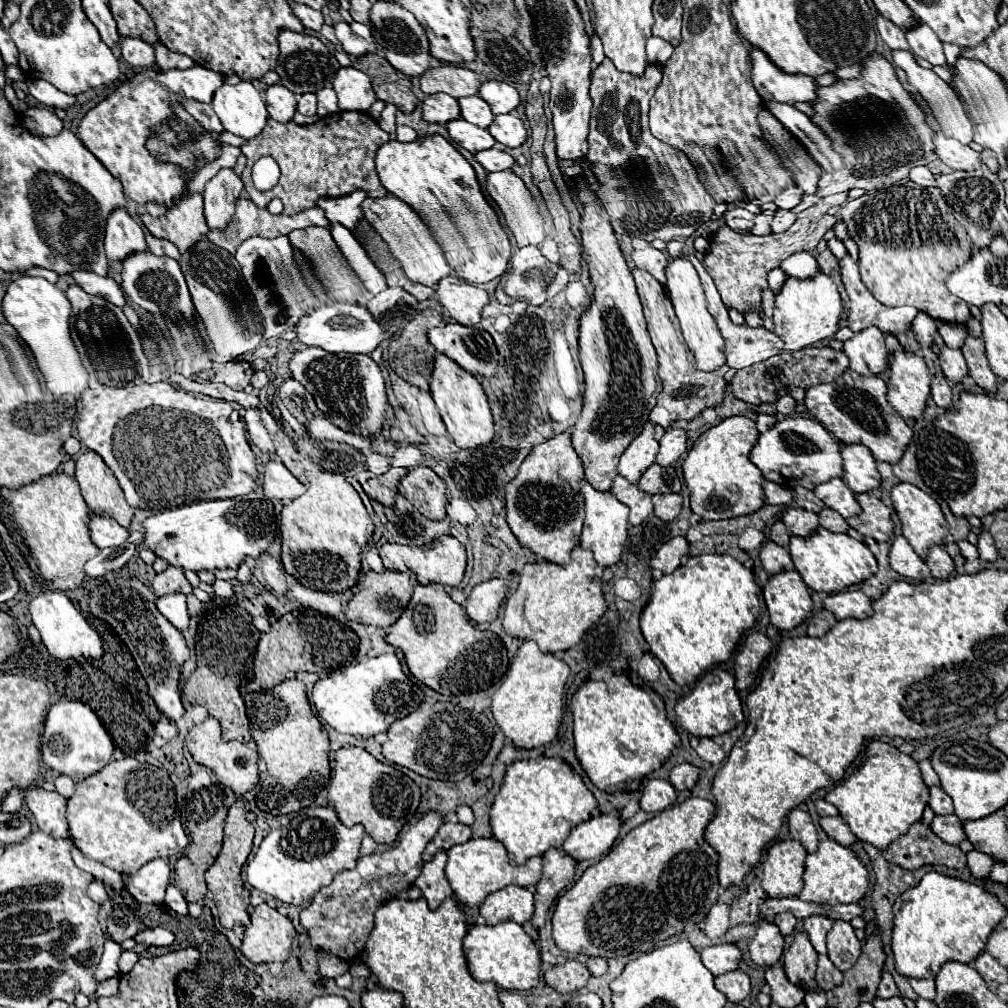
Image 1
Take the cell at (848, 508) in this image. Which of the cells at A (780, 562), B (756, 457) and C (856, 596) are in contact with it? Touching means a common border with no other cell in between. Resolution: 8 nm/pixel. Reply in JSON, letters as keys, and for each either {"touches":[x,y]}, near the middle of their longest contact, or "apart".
{"A":"apart","B":{"touches":[826,481]},"C":"apart"}

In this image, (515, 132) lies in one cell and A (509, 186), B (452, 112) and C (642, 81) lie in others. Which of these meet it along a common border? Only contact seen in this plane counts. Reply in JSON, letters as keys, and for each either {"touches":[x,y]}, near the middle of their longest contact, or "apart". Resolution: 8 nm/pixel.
{"A":"apart","B":"apart","C":"apart"}

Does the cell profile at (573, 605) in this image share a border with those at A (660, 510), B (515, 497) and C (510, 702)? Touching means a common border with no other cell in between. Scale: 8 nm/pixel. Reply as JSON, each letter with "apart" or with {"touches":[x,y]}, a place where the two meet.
{"A":"apart","B":{"touches":[559,563]},"C":{"touches":[539,646]}}

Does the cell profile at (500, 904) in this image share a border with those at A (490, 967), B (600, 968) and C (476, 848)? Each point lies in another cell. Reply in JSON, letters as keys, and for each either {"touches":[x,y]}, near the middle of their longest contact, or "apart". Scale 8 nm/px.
{"A":{"touches":[502,921]},"B":"apart","C":{"touches":[501,889]}}

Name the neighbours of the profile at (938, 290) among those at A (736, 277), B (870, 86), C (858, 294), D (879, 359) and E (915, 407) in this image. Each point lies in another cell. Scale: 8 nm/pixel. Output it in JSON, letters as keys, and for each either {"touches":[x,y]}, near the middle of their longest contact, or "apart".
{"A":{"touches":[843,204]},"B":{"touches":[889,186]},"C":{"touches":[875,297]},"D":"apart","E":"apart"}

